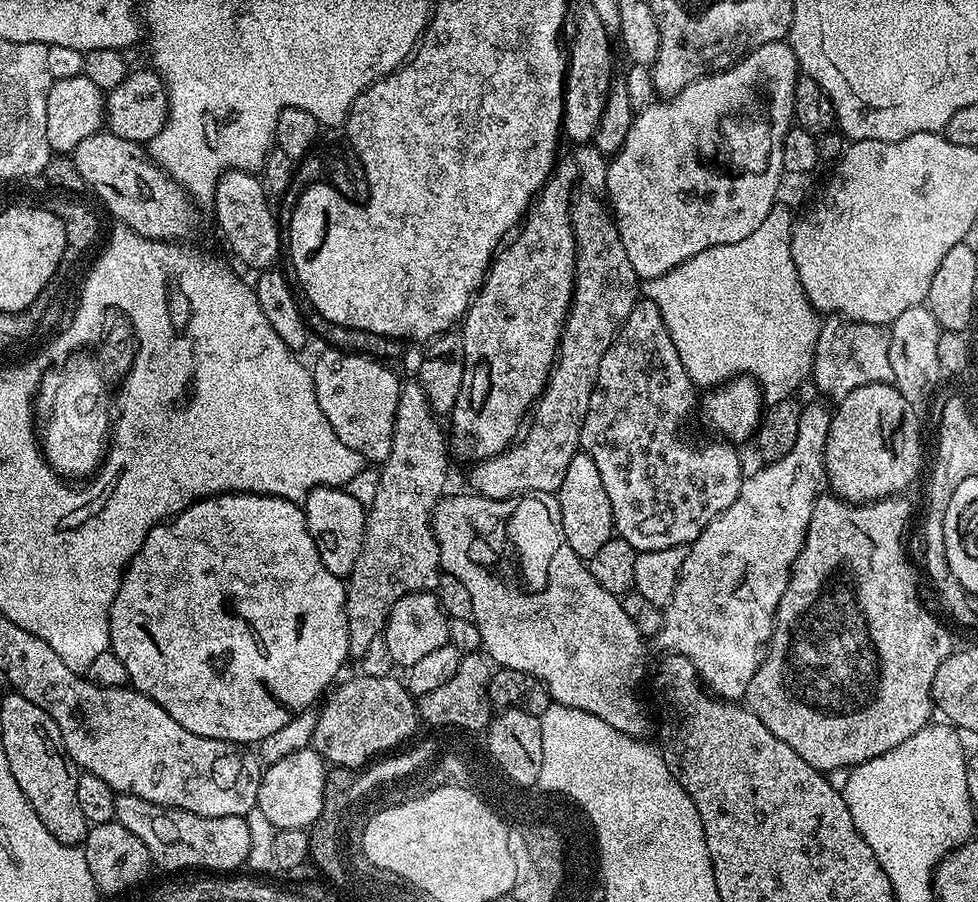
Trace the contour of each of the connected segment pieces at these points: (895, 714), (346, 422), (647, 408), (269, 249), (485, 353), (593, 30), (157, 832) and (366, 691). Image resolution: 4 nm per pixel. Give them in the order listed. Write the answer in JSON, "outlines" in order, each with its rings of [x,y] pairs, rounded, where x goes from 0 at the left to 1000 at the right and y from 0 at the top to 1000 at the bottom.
{"outlines":[[[[854,548],[846,549],[839,549],[834,555],[822,598],[822,608],[810,629],[806,649],[800,659],[800,667],[793,677],[793,688],[789,691],[789,705],[780,720],[777,737],[767,756],[763,773],[764,784],[777,797],[779,805],[783,805],[783,809],[787,809],[791,818],[804,823],[804,827],[808,827],[808,831],[812,831],[816,840],[828,845],[828,849],[832,849],[840,858],[851,858],[854,851],[867,854],[876,847],[884,847],[890,840],[914,831],[919,825],[926,823],[926,818],[943,809],[955,794],[955,747],[959,747],[959,738],[963,738],[966,729],[975,722],[972,703],[941,671],[941,665],[937,662],[937,639],[933,635],[933,625],[928,622],[927,614],[924,613],[924,589],[933,572],[933,563],[924,555],[925,551],[919,549],[891,557],[868,557]]],[[[334,389],[317,408],[329,459],[333,459],[342,481],[346,481],[346,486],[350,486],[358,499],[362,499],[373,511],[392,512],[399,503],[404,479],[404,455],[407,453],[410,419],[393,405],[396,402],[375,392]]],[[[662,330],[651,331],[624,388],[620,388],[616,406],[611,406],[611,424],[607,437],[603,437],[603,455],[599,455],[599,468],[595,468],[593,482],[594,498],[607,508],[620,552],[624,552],[629,593],[644,601],[651,613],[676,612],[709,603],[714,592],[718,592],[718,588],[755,552],[755,543],[759,543],[763,520],[757,516],[757,506],[747,491],[728,486],[732,488],[711,497],[699,489],[699,469],[708,452],[710,457],[714,443],[708,433],[708,420],[697,406],[697,397],[693,397],[693,388],[689,388],[685,366],[681,366],[673,339]]],[[[231,191],[221,203],[221,248],[238,282],[261,299],[277,298],[281,294],[278,292],[288,284],[288,253],[282,249],[274,222],[276,217],[270,204],[256,191]]],[[[584,175],[570,176],[564,191],[560,194],[560,201],[553,208],[544,229],[540,232],[534,247],[531,249],[530,258],[532,263],[524,272],[512,274],[506,280],[502,289],[499,305],[496,306],[491,323],[483,330],[483,336],[479,338],[479,345],[474,347],[472,376],[474,379],[474,414],[472,415],[472,432],[468,432],[468,446],[464,446],[460,458],[462,465],[462,488],[460,486],[460,501],[463,507],[475,506],[482,512],[498,510],[501,506],[507,506],[510,501],[515,501],[528,491],[534,479],[534,471],[538,462],[543,458],[547,447],[556,436],[556,429],[560,426],[560,416],[564,414],[564,406],[569,402],[569,391],[573,388],[573,371],[577,369],[577,354],[581,351],[581,341],[585,337],[585,327],[589,316],[589,265],[585,254],[585,218],[587,210],[593,200],[593,190],[588,177]]],[[[597,2],[597,4],[588,6],[587,9],[587,22],[589,18],[589,37],[585,40],[585,50],[582,48],[579,53],[579,88],[577,90],[577,135],[575,139],[575,146],[578,152],[581,151],[585,154],[585,157],[590,160],[600,160],[608,156],[609,145],[611,144],[611,135],[616,135],[616,122],[620,122],[620,109],[622,108],[622,101],[626,94],[628,88],[628,81],[626,81],[626,49],[628,53],[627,43],[624,41],[624,37],[620,34],[619,30],[616,29],[616,24],[611,21],[611,16],[607,16],[607,7],[604,2]]],[[[123,880],[119,884],[119,904],[117,906],[118,912],[124,914],[125,916],[129,916],[129,920],[133,920],[137,925],[141,925],[141,929],[145,929],[145,933],[149,938],[149,942],[153,948],[155,948],[156,955],[161,959],[164,958],[168,962],[173,962],[173,968],[180,969],[183,962],[209,962],[204,965],[216,965],[221,969],[233,969],[238,965],[245,965],[249,957],[254,953],[254,948],[258,945],[258,918],[253,912],[255,911],[248,905],[203,905],[202,902],[198,902],[197,900],[191,900],[190,898],[186,898],[185,896],[169,896],[167,894],[151,894],[149,895],[149,889],[145,885],[141,885],[140,882],[133,882],[130,880]]],[[[364,747],[361,754],[354,755],[348,764],[345,762],[334,773],[335,777],[332,775],[326,782],[318,828],[336,848],[367,853],[381,840],[392,839],[408,830],[413,825],[412,820],[417,820],[424,814],[425,803],[427,804],[426,777],[416,762],[410,755],[408,758],[405,753],[404,748],[382,752]]]]}

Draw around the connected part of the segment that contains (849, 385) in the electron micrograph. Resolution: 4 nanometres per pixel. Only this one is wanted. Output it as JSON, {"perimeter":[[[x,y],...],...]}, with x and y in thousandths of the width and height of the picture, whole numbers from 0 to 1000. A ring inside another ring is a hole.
{"perimeter":[[[848,349],[842,356],[834,387],[830,394],[829,425],[834,425],[838,435],[848,439],[846,442],[851,446],[858,446],[865,441],[877,428],[890,428],[891,426],[911,426],[915,422],[914,406],[910,401],[910,379],[912,374],[909,365],[902,359],[887,359],[876,355],[864,355],[861,350]]]}

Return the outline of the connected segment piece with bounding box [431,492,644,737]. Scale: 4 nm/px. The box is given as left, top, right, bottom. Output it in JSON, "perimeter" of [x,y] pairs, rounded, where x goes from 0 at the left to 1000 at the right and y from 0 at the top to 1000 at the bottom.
{"perimeter":[[[537,545],[531,550],[522,550],[516,554],[502,554],[496,550],[478,548],[479,550],[455,549],[446,557],[441,569],[443,592],[446,594],[448,610],[450,611],[450,627],[453,633],[464,636],[476,654],[481,654],[481,664],[485,667],[483,687],[493,703],[493,718],[501,728],[504,737],[521,743],[534,743],[546,752],[550,752],[560,762],[560,771],[567,779],[587,783],[591,787],[599,787],[616,800],[624,800],[628,809],[636,809],[643,816],[653,817],[658,807],[654,799],[654,789],[650,786],[650,757],[658,749],[658,710],[650,697],[647,680],[641,678],[635,662],[624,659],[607,645],[600,624],[587,610],[583,610],[583,601],[579,601],[579,588],[575,588],[575,565],[573,555],[562,545]]]}

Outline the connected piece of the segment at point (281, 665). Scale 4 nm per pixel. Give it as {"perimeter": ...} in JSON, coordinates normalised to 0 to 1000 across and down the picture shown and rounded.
{"perimeter":[[[231,545],[224,550],[212,550],[152,588],[147,604],[127,634],[123,653],[115,669],[112,721],[125,729],[125,738],[129,738],[134,762],[162,778],[162,783],[166,783],[170,792],[178,796],[178,800],[190,805],[190,809],[211,818],[236,820],[246,827],[262,827],[268,818],[292,805],[299,794],[316,788],[328,775],[327,767],[334,768],[340,762],[339,753],[347,747],[352,732],[357,731],[353,651],[349,640],[333,632],[325,614],[325,605],[321,605],[310,562],[304,555],[289,554],[286,550],[264,550],[261,545]]]}

